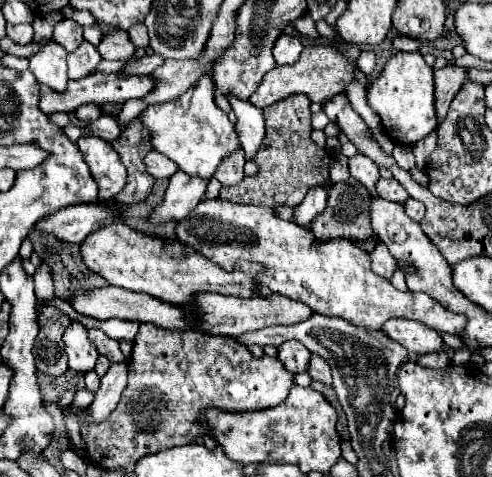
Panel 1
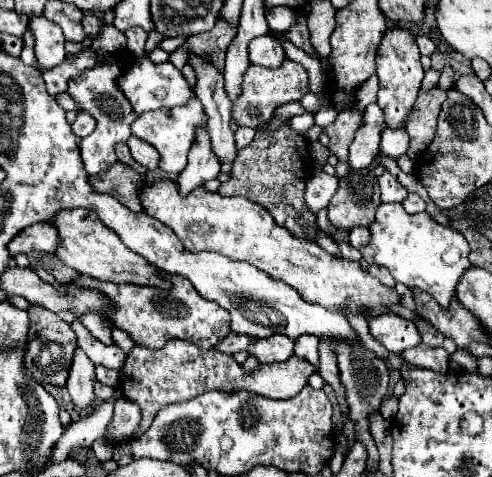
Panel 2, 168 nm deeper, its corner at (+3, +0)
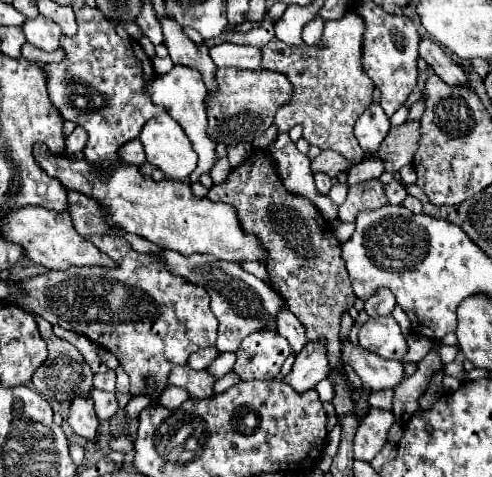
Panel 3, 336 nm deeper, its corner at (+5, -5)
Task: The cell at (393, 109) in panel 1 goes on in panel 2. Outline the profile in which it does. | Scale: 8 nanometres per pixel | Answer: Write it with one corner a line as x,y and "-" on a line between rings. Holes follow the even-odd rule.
393,28
383,36
379,44
379,52
377,52
377,76
379,76
377,104
385,114
385,124
389,128
403,128
407,116
415,108
421,80
425,76
425,70
419,62
419,50
417,50
415,38
407,30

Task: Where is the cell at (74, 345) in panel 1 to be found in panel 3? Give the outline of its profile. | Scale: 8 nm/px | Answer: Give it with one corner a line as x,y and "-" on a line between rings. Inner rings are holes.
77,397
77,399
71,403
67,423
71,425
71,429
73,429
77,435
81,435
83,439
95,443
99,419
97,419
95,409
93,409
93,399
91,399
91,397
89,397
89,399

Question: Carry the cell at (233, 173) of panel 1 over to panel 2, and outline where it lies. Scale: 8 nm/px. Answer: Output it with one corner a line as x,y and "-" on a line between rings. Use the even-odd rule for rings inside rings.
191,56
189,64
195,68
197,86
195,94
203,102
205,112
209,116
209,136
211,148
221,162
221,172
231,172
231,164
237,156
237,146
233,138
233,130
229,128
231,122
231,100
223,88
223,74
213,66
199,60
199,56

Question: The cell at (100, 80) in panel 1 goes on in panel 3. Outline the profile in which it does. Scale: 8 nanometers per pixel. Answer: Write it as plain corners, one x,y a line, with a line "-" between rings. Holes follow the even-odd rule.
175,65
169,73
165,75
157,75
157,79
147,87
147,93
151,95
155,105
163,105
165,111
179,121
179,125
183,127
183,131
187,133
187,137
193,143
193,149
199,155
199,163
197,169
189,175
189,179
195,183
199,181
201,173
211,171
213,163
215,163
215,143
209,139
207,135
207,111
205,111
205,95
207,95
207,87
201,81
201,73
197,69
189,69
185,65

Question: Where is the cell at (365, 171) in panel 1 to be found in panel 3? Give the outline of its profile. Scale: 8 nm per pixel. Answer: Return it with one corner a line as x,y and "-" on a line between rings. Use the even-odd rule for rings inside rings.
371,105
363,111
363,115
355,123
355,137
363,151
377,151
381,141
389,131
389,117
381,109
381,105

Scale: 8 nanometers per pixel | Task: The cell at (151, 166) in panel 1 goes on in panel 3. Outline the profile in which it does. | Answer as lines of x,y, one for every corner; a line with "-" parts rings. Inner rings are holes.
133,139
125,145
121,145
121,153
119,153
121,161
127,161
127,163
133,163
133,165
143,165
145,163
145,151
143,151
143,145
139,139

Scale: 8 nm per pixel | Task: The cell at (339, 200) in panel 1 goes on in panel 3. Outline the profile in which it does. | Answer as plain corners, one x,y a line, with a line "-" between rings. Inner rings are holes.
369,179
349,187
347,199
339,205
339,221
355,221
359,211
365,209
379,209
387,203
385,185
379,179

